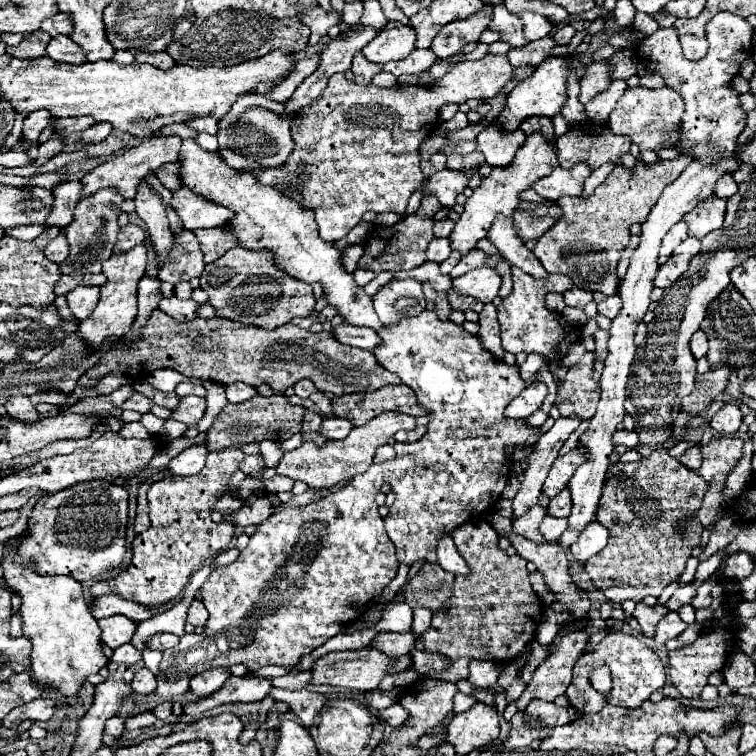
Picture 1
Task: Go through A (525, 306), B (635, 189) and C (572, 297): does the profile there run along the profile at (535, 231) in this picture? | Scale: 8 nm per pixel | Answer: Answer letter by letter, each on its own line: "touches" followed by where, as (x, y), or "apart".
A: apart
B: touches (547, 229)
C: apart

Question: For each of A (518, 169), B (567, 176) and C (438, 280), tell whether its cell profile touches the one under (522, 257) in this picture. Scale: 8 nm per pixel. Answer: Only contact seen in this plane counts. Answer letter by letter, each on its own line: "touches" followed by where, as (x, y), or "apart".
A: touches (494, 219)
B: apart
C: apart

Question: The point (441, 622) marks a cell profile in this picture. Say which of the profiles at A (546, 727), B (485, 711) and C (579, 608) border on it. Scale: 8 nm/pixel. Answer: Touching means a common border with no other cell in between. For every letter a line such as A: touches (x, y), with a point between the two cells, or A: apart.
A: apart
B: apart
C: touches (523, 557)

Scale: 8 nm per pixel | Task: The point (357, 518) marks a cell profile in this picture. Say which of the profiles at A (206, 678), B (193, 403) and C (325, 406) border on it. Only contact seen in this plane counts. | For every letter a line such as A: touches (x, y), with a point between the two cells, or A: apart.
A: touches (203, 671)
B: apart
C: apart

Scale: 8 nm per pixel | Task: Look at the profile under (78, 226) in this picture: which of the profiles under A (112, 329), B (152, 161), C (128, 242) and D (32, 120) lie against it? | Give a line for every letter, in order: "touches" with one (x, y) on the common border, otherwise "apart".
A: touches (105, 260)
B: touches (106, 187)
C: touches (115, 239)
D: apart

